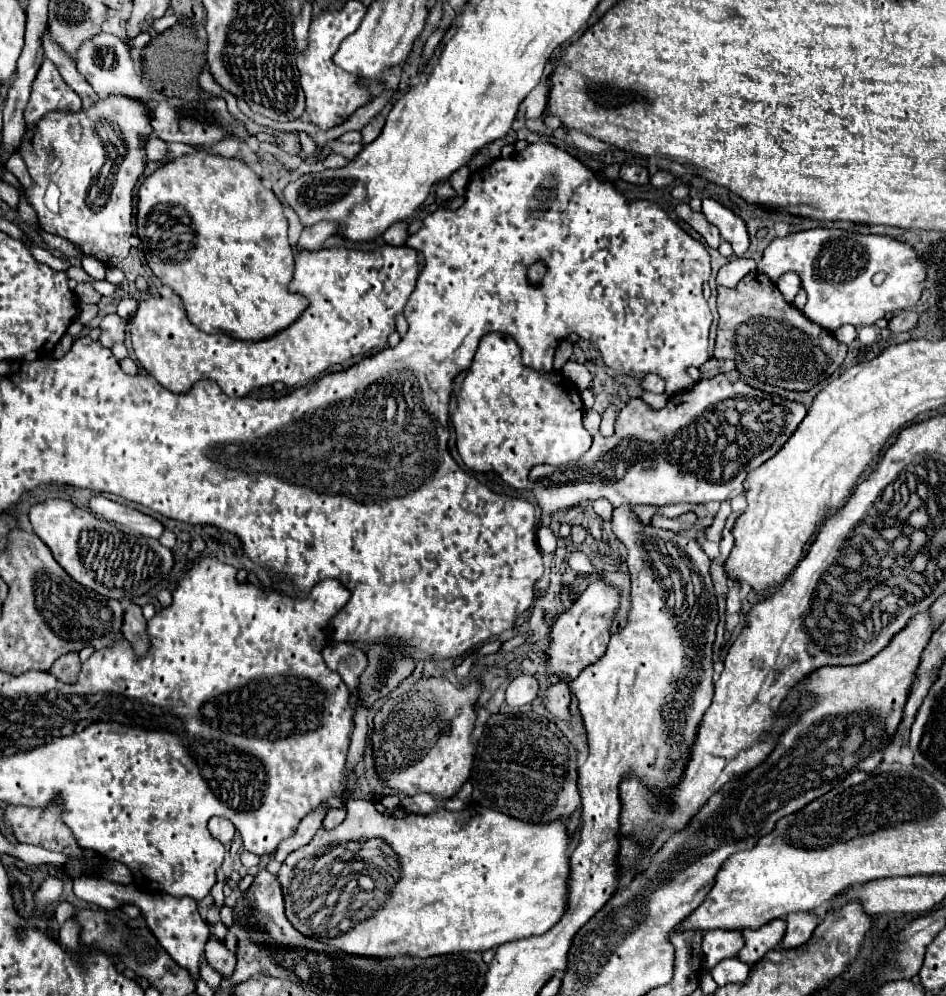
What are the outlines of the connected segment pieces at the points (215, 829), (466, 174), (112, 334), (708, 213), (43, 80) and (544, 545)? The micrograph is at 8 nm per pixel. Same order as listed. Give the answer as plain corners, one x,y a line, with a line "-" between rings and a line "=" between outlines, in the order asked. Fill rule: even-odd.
212,817
208,821
208,831
212,833
214,839
218,839
220,843
230,843
236,829
234,829
234,823
230,819
224,819
224,817
=
462,167
462,169
458,169
458,173
450,175
448,181
452,183
452,187
456,189
458,195
464,195
466,185
468,185
468,179
470,179
470,169
468,169
468,167
=
112,313
112,315
106,315
100,323
100,329
102,329
102,335
100,335
100,343
104,347
112,347
114,343
124,343
124,337
126,337
126,327
128,327
128,319
120,317
118,313
=
702,199
702,215
718,227
724,241
728,241
734,249
736,257
742,257
748,249
748,231
744,221
734,215
730,209
722,207
714,199
=
44,59
34,83
32,95
26,107
26,125
36,127
36,123
50,111
82,111
82,99
66,85
60,77
56,65
50,59
=
540,527
538,529
538,545
542,549
542,553
552,553
556,549
556,541
558,541
558,535
556,531
552,531
552,527

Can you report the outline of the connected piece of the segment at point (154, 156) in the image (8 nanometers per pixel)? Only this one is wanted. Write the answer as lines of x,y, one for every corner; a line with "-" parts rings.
149,136
145,142
145,151
148,153
148,159
160,161
166,157
166,143
158,137

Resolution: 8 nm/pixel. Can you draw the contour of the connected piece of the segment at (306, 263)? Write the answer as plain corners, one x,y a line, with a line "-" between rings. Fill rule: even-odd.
386,245
376,251
346,247
330,247
312,253
302,251
296,257
290,291
304,295
308,299
308,307
290,327
278,331
276,335
262,341
242,341
226,333
208,335
190,323
182,307
182,299
174,295
172,299
148,297
138,305
138,311
130,323
130,341
138,363
172,393
186,393
194,385
194,381
200,379
216,381
228,397
246,397
252,389
272,385
276,381
296,387
312,381
332,365
338,365
356,355
364,355
372,349
384,349
388,345
388,337
396,331
396,317
404,311
404,305
416,287
416,279
418,257
416,251
408,245

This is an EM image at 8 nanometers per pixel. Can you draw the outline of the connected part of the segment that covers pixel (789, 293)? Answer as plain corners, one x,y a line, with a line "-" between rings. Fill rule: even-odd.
786,273
786,275
782,275
782,279
778,279
778,289
782,291
782,295
784,295
784,299
788,301
788,303
792,303
794,301
794,297
798,295
798,291
800,291
800,281
798,281
798,275
792,275
792,273

